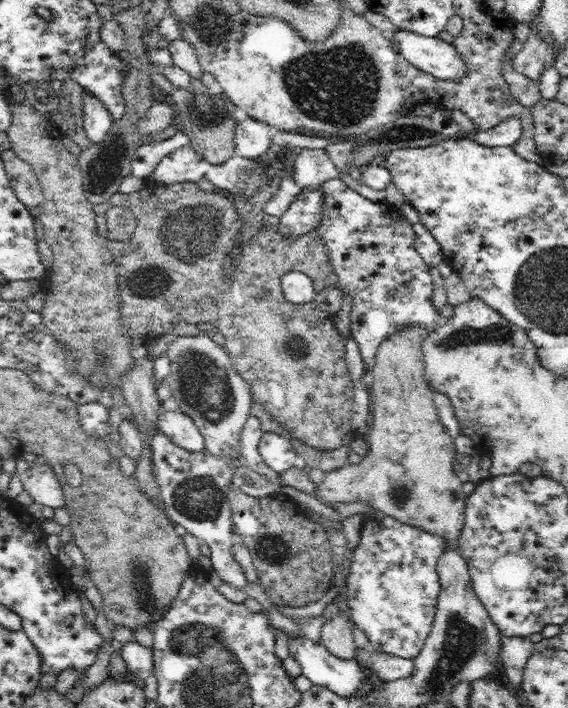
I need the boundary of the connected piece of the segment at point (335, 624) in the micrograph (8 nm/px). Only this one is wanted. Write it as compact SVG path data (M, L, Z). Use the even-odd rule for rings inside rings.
M344 607L337 617L325 622L321 632L321 644L341 660L355 659L357 650L353 638L353 622L348 615Z

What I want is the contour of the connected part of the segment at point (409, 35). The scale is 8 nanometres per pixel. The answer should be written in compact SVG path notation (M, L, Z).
M397 27L396 32L391 32L388 36L393 42L398 43L399 51L406 57L409 63L417 66L420 70L442 80L460 80L466 76L466 63L462 55L458 53L453 43L445 42L439 37L424 36Z

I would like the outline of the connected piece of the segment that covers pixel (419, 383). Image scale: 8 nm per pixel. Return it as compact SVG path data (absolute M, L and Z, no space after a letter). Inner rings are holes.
M406 324L386 337L376 351L375 365L370 379L372 410L367 440L370 449L358 464L346 464L338 470L326 472L317 486L315 496L327 506L338 506L342 502L370 504L373 510L382 511L404 524L421 528L436 536L444 536L453 548L459 549L458 538L464 526L464 506L467 495L462 491L459 473L454 471L456 449L454 439L440 421L434 402L434 390L424 376L425 362L421 351L422 341L429 332L419 324Z

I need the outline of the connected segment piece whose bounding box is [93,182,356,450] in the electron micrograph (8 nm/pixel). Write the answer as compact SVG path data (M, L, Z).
M194 183L148 185L133 194L114 194L107 202L94 205L96 229L108 237L106 212L114 206L128 207L134 213L137 227L126 241L107 241L107 249L118 265L118 290L121 298L121 323L132 338L150 338L171 334L176 323L209 322L218 328L237 373L250 385L252 401L262 404L274 422L288 430L294 438L317 448L334 450L349 445L356 437L350 422L353 408L353 382L345 361L345 339L332 322L334 315L318 307L316 301L296 304L284 299L281 278L292 271L308 275L319 294L329 284L332 263L325 242L317 228L296 238L279 233L279 227L262 226L248 244L240 246L236 270L228 278L224 273L226 254L233 251L242 221L227 193L204 192Z

